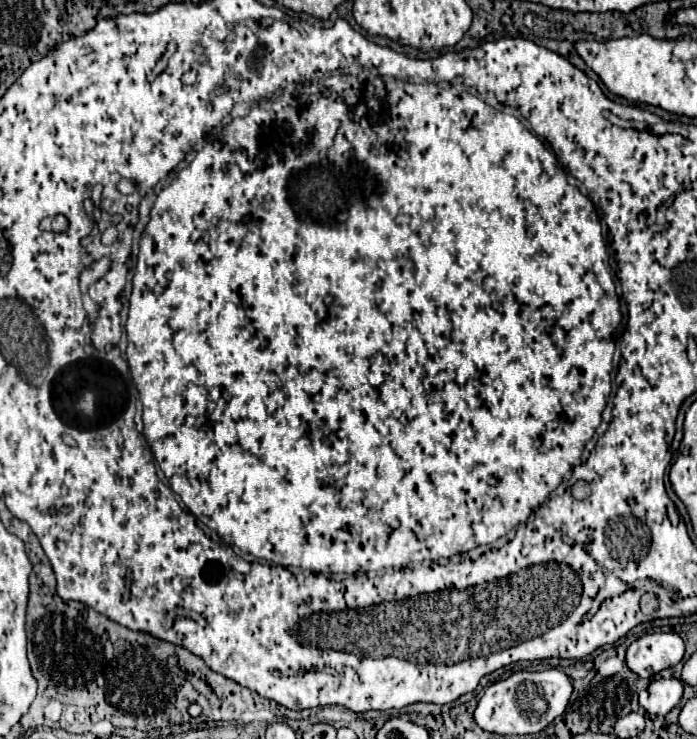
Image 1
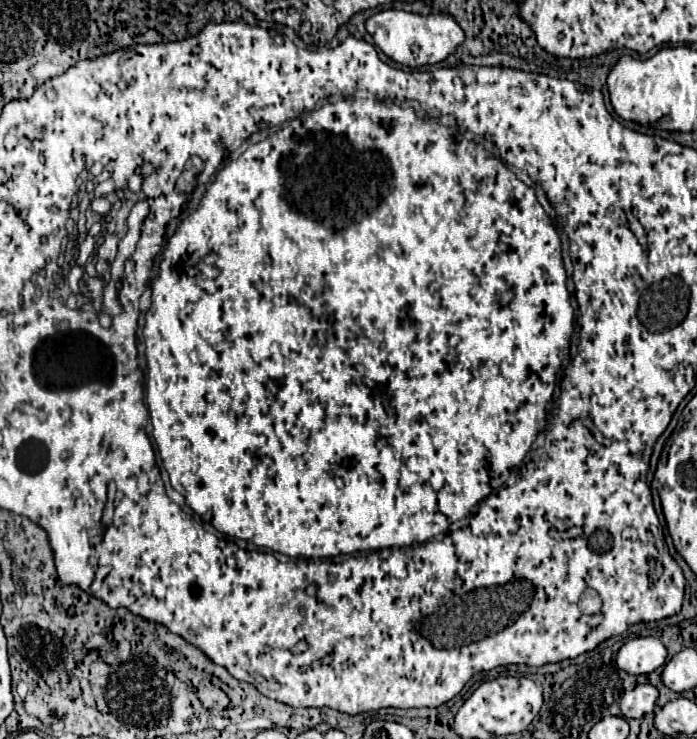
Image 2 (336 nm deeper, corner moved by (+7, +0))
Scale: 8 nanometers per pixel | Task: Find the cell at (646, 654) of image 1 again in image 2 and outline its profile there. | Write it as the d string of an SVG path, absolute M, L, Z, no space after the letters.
M636 637L626 641L618 655L616 665L628 675L652 673L666 663L666 647L658 637Z

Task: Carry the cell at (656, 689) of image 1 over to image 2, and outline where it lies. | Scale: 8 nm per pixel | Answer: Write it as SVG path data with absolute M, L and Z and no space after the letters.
M636 685L632 691L624 693L624 697L620 699L620 711L624 717L632 717L632 719L640 719L646 713L654 711L656 707L656 699L658 699L658 689L652 685Z

